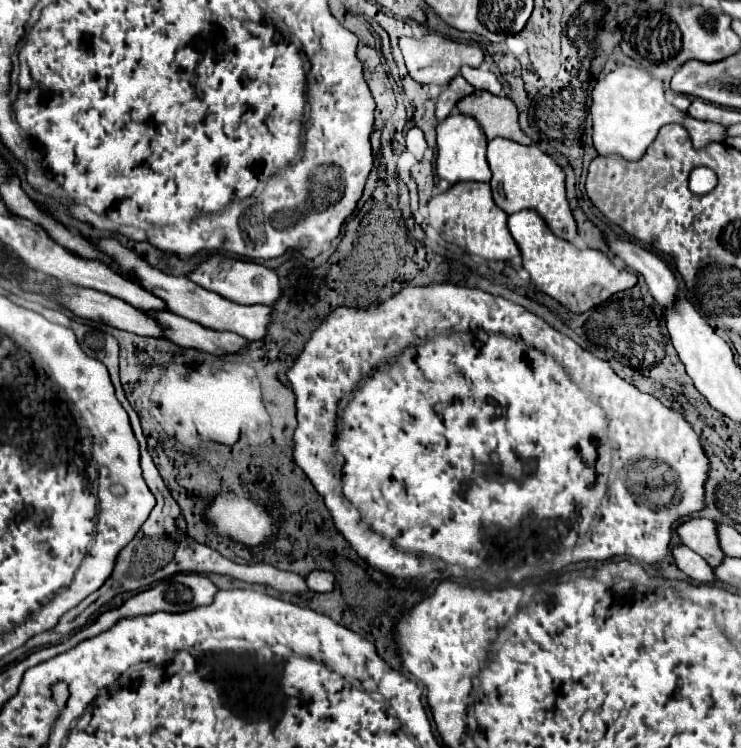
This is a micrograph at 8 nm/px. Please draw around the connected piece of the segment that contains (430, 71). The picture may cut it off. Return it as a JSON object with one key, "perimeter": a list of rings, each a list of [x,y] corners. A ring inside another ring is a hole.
{"perimeter":[[[426,34],[420,40],[416,38],[400,38],[400,50],[408,68],[408,74],[420,82],[420,84],[438,84],[446,86],[462,66],[472,66],[478,68],[480,62],[484,60],[482,48],[476,44],[458,44],[448,38],[442,38],[440,34]]]}

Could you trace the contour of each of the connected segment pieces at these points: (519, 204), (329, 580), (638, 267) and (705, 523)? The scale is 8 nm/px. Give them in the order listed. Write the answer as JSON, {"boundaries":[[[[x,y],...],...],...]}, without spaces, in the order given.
{"boundaries":[[[[494,138],[488,142],[488,164],[492,170],[490,188],[498,208],[502,208],[506,214],[514,214],[524,208],[534,208],[556,236],[568,242],[578,236],[576,222],[572,218],[572,210],[564,192],[564,170],[536,144],[522,146],[512,140]]],[[[312,570],[306,576],[306,584],[312,592],[330,592],[334,588],[334,576],[330,572],[322,570]]],[[[608,240],[610,250],[620,258],[630,270],[640,272],[646,278],[648,292],[658,304],[658,308],[668,310],[678,302],[678,282],[674,272],[666,266],[666,262],[654,252],[642,248],[640,244],[626,240]]],[[[690,518],[678,526],[678,536],[684,546],[700,554],[712,568],[718,568],[724,560],[724,552],[718,542],[718,524],[706,518]]]]}

